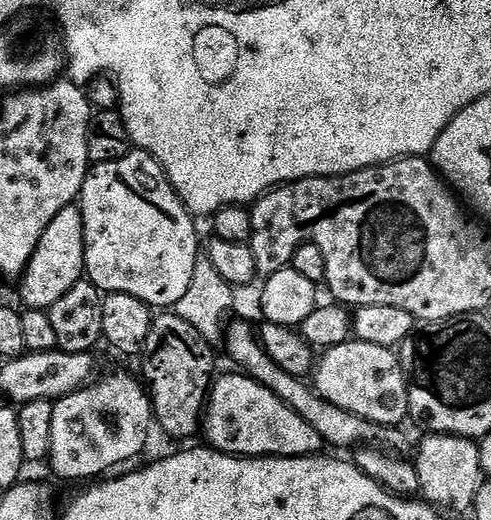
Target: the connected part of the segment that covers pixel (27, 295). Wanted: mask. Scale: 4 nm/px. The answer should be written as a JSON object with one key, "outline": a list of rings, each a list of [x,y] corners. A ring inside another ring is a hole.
{"outline":[[[77,204],[66,205],[40,239],[26,272],[20,278],[22,301],[26,309],[45,309],[47,311],[62,298],[78,281],[83,280],[86,271],[86,244],[84,243],[84,219]]]}

